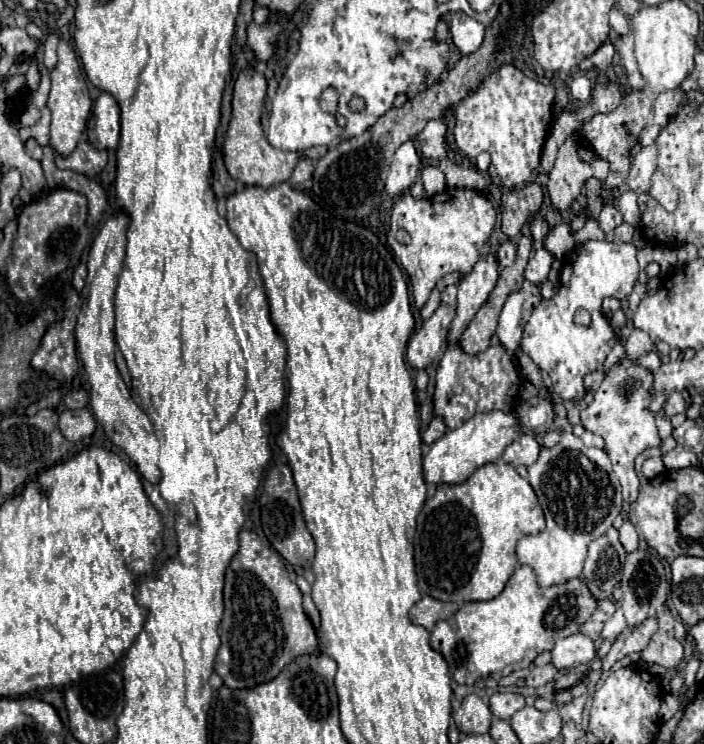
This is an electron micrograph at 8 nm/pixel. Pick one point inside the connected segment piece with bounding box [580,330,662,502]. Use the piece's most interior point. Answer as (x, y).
(619, 413)

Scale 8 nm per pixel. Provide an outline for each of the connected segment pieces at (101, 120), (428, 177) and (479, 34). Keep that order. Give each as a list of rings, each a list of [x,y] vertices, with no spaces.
[[[102,92],[87,123],[88,141],[99,150],[112,150],[120,140],[120,106],[112,94]]]
[[[428,164],[420,170],[420,178],[422,184],[426,188],[427,197],[432,197],[436,194],[442,193],[446,189],[446,180],[442,170],[434,164]]]
[[[454,12],[450,20],[450,32],[456,48],[464,56],[476,52],[484,40],[484,26],[464,12]]]

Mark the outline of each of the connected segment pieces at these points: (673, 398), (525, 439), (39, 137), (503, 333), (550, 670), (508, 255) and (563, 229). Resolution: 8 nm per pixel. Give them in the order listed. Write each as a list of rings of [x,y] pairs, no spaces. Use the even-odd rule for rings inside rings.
[[[672,392],[672,394],[668,396],[666,404],[664,404],[664,414],[666,414],[668,418],[672,418],[672,416],[676,416],[676,414],[684,412],[684,410],[686,410],[686,402],[684,402],[682,394],[678,394],[678,392]]]
[[[520,434],[512,446],[508,446],[502,454],[502,460],[512,464],[514,468],[518,466],[530,466],[532,462],[536,462],[538,458],[538,452],[540,452],[540,444],[536,442],[536,438],[532,434]]]
[[[48,110],[42,112],[42,118],[36,126],[32,128],[22,128],[20,130],[20,138],[26,142],[28,138],[36,138],[36,142],[40,146],[50,146],[50,116],[48,116]]]
[[[541,284],[535,285],[535,289],[532,294],[526,294],[526,292],[514,292],[508,296],[504,308],[502,308],[502,314],[500,314],[500,320],[498,320],[498,338],[502,342],[502,346],[508,350],[508,352],[514,352],[520,344],[520,338],[522,338],[522,330],[532,314],[532,310],[540,303],[542,297],[540,296]]]
[[[552,664],[536,666],[536,668],[532,668],[530,676],[526,678],[526,686],[544,686],[544,684],[548,684],[550,680],[554,680],[556,672],[558,672],[558,670],[556,670]]]
[[[504,242],[504,244],[498,248],[496,256],[498,256],[500,268],[512,266],[512,262],[516,260],[516,244],[514,244],[514,242]]]
[[[560,224],[560,226],[554,226],[550,230],[550,234],[546,236],[544,240],[544,248],[556,258],[556,260],[562,260],[570,250],[574,250],[580,242],[584,242],[584,228],[578,230],[576,234],[572,234],[570,226],[568,224]]]

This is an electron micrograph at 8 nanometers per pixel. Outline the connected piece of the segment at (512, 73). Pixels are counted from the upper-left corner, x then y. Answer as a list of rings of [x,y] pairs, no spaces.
[[[502,66],[456,106],[456,144],[472,158],[480,152],[488,152],[502,184],[506,188],[520,186],[530,180],[532,172],[540,165],[542,146],[552,124],[552,100],[552,86],[526,78],[514,66]]]

